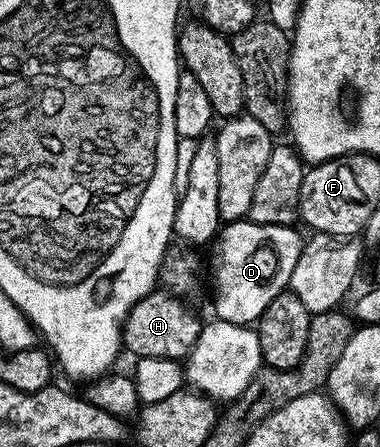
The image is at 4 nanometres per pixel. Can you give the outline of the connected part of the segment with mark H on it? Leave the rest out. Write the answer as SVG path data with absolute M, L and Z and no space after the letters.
M153 289L149 295L139 299L130 309L122 324L122 343L139 358L166 358L187 360L188 354L200 336L202 319L199 319L181 296L168 289Z

